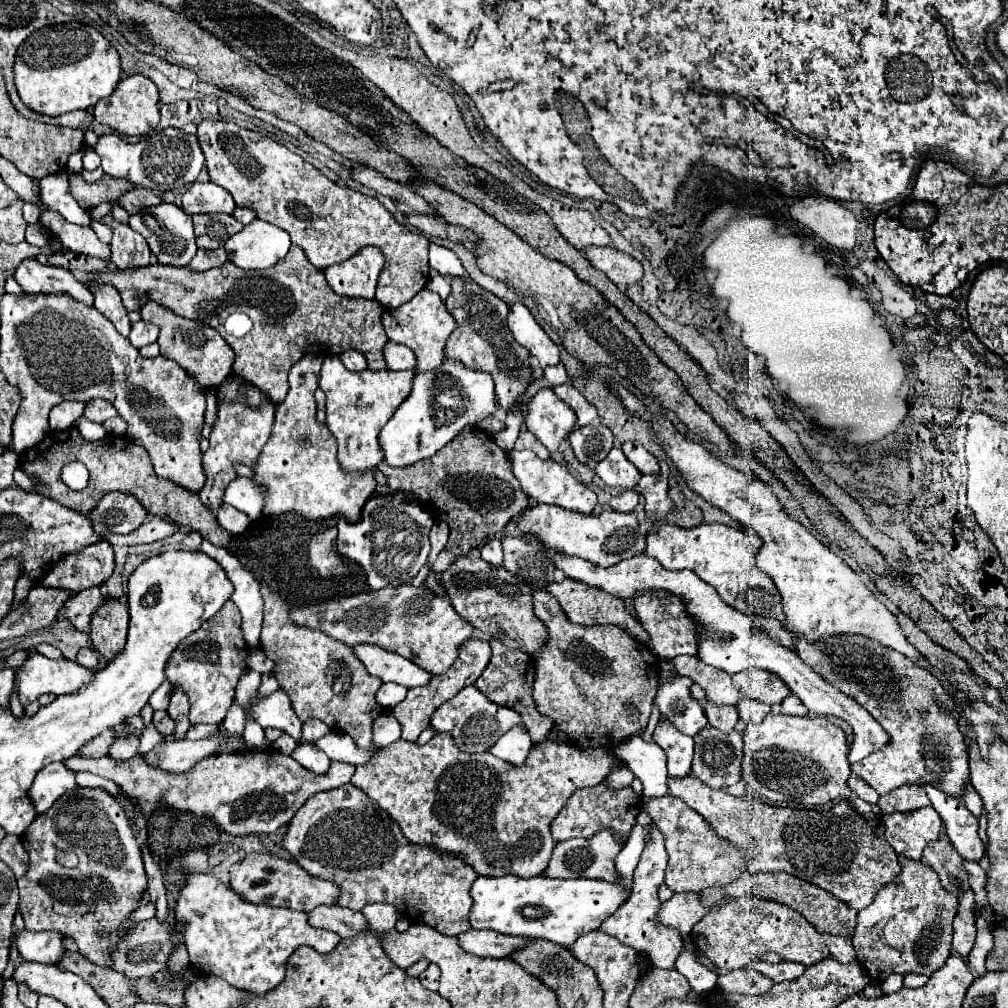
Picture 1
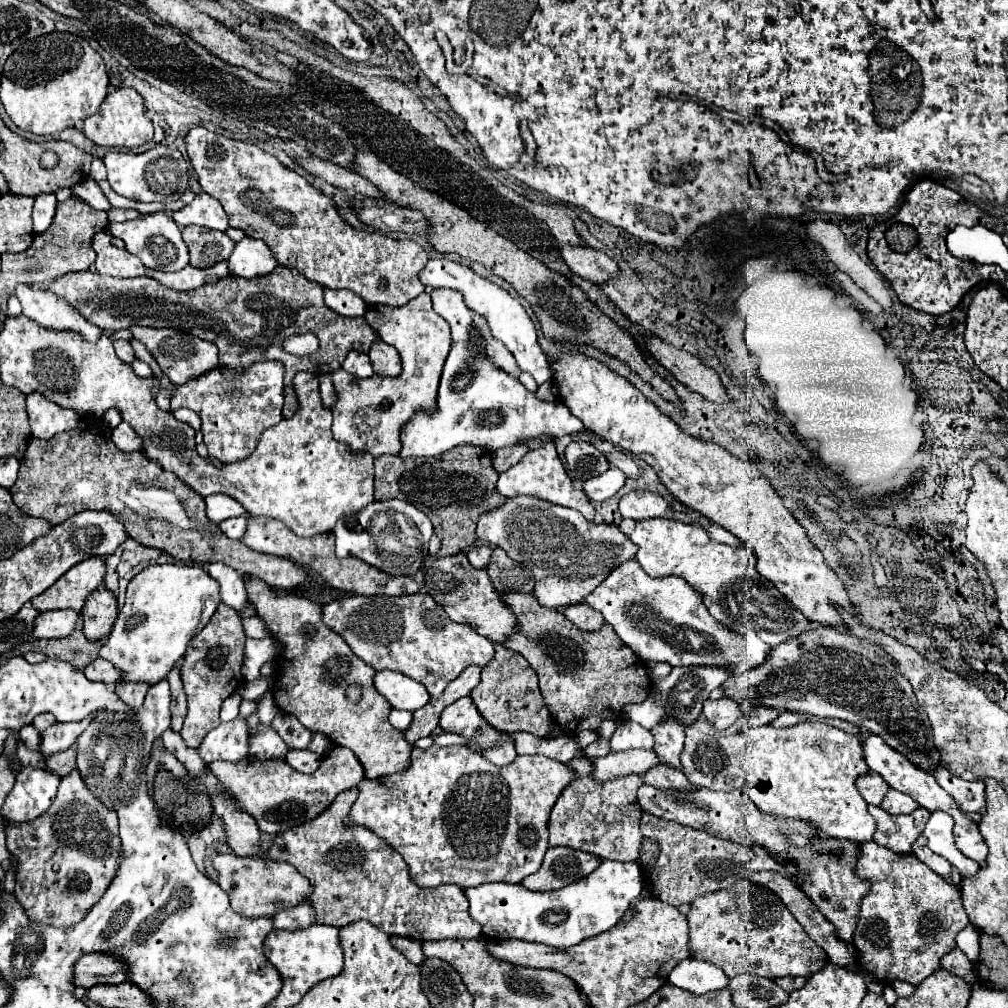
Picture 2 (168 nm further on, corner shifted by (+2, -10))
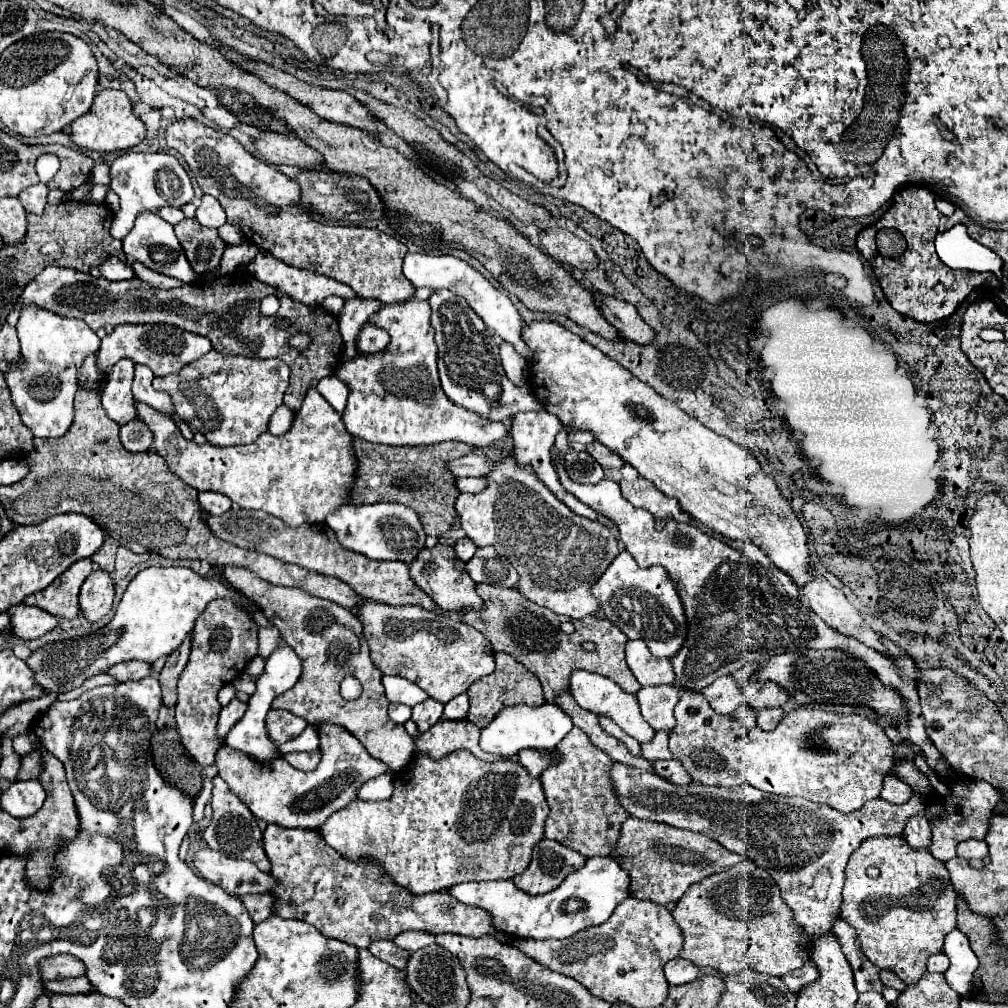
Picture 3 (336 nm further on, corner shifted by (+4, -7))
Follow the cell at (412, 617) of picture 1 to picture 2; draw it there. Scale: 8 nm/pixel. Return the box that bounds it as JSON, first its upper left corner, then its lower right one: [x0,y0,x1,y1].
[322,591,494,697]

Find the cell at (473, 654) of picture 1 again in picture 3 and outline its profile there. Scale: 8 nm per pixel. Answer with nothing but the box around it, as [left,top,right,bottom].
[412,700,444,732]

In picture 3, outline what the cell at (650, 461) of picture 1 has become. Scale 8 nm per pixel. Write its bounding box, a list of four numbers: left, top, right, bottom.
[586,442,624,468]

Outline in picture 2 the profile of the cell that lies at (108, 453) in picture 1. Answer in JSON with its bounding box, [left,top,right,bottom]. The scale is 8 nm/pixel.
[10,419,306,589]

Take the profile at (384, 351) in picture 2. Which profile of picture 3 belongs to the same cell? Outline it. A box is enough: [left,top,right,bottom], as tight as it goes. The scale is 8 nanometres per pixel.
[356,322,390,352]

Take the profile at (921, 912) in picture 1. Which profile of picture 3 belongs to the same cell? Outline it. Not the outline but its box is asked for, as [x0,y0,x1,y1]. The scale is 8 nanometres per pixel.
[842,836,956,984]

